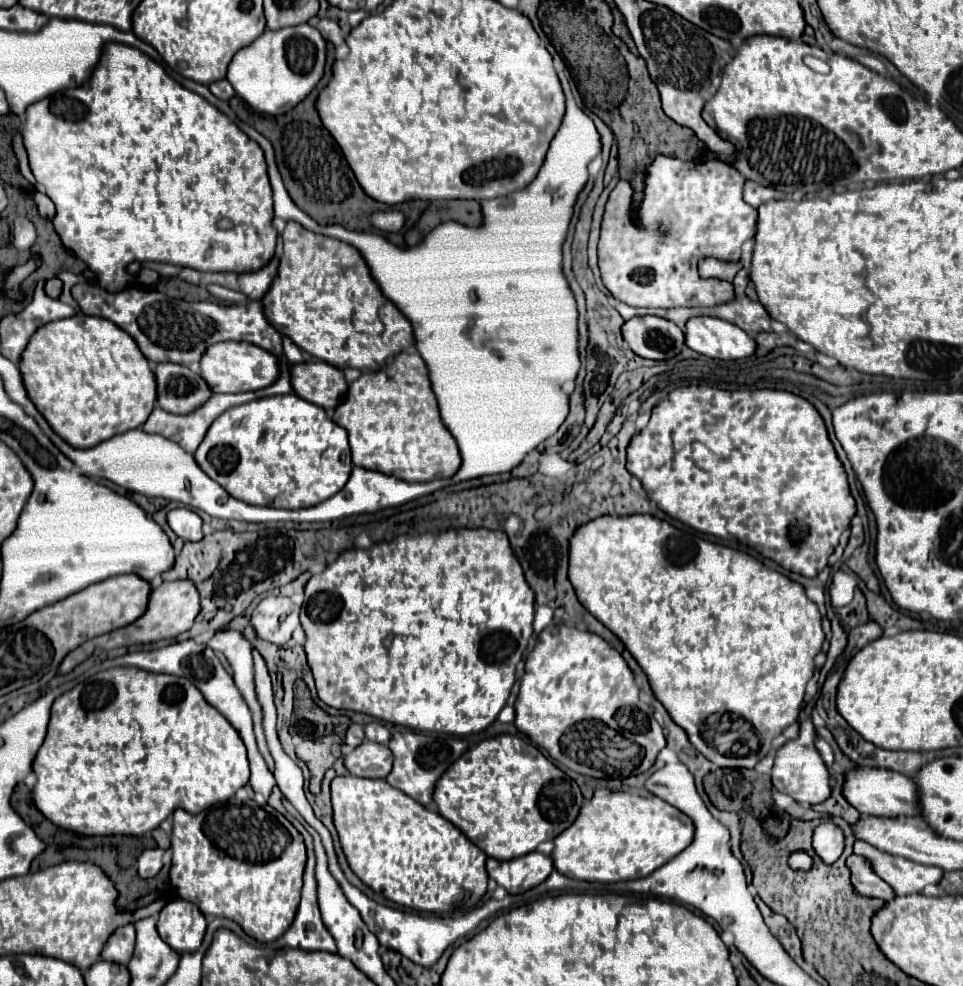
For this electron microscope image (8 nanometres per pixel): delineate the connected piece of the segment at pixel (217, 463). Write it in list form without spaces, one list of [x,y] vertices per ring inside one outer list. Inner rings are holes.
[[[294,393],[248,401],[224,411],[210,425],[194,459],[200,469],[210,479],[218,481],[232,497],[250,505],[278,509],[302,509],[326,501],[346,485],[352,471],[346,429],[338,427],[322,407],[316,407]]]

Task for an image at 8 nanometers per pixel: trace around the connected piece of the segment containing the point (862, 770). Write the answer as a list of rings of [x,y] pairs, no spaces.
[[[854,767],[846,773],[846,783],[842,785],[842,795],[852,803],[862,815],[876,817],[900,817],[900,815],[918,815],[918,789],[912,777],[902,773],[878,769],[878,767]]]

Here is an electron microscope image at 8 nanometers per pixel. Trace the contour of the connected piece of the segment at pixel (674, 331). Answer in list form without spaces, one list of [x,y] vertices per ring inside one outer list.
[[[654,315],[624,321],[622,337],[644,359],[672,359],[684,347],[684,333],[672,321]]]

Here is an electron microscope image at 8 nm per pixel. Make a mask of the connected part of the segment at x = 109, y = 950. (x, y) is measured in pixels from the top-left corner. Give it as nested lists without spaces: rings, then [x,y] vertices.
[[[122,925],[118,927],[118,931],[114,931],[114,935],[110,935],[110,939],[106,941],[106,947],[102,949],[102,959],[110,961],[110,963],[120,963],[120,965],[128,965],[132,953],[134,953],[134,943],[136,943],[136,931],[134,925]]]

